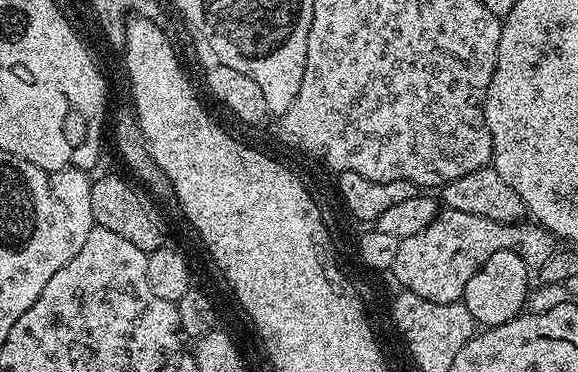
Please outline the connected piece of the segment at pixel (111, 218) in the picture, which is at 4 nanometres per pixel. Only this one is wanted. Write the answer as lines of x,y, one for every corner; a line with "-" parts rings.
102,176
90,185
92,194
92,214
97,227
120,234
136,250
147,254
167,247
166,224
162,221
163,209
151,199
150,193
143,190
133,179
122,176

